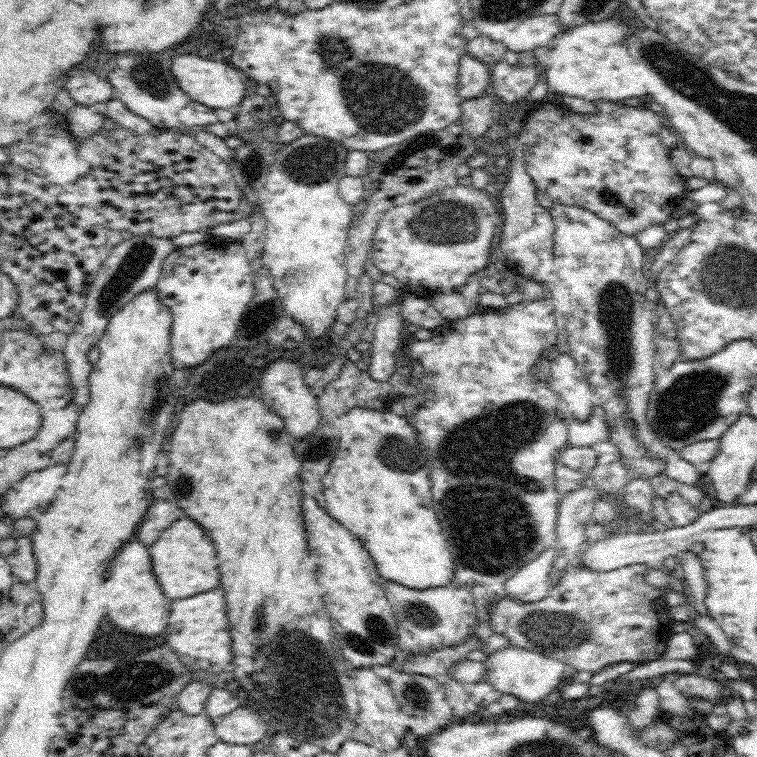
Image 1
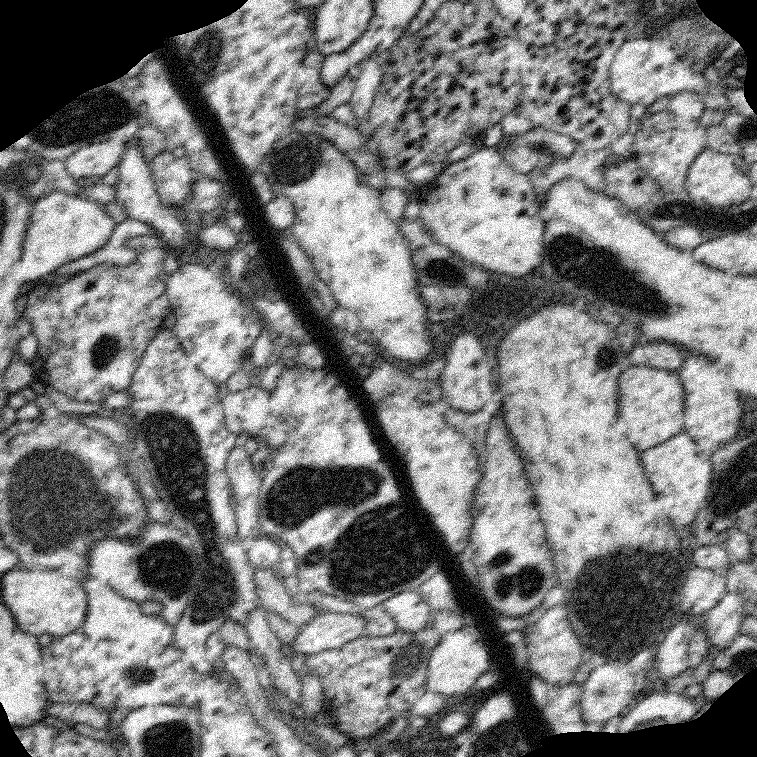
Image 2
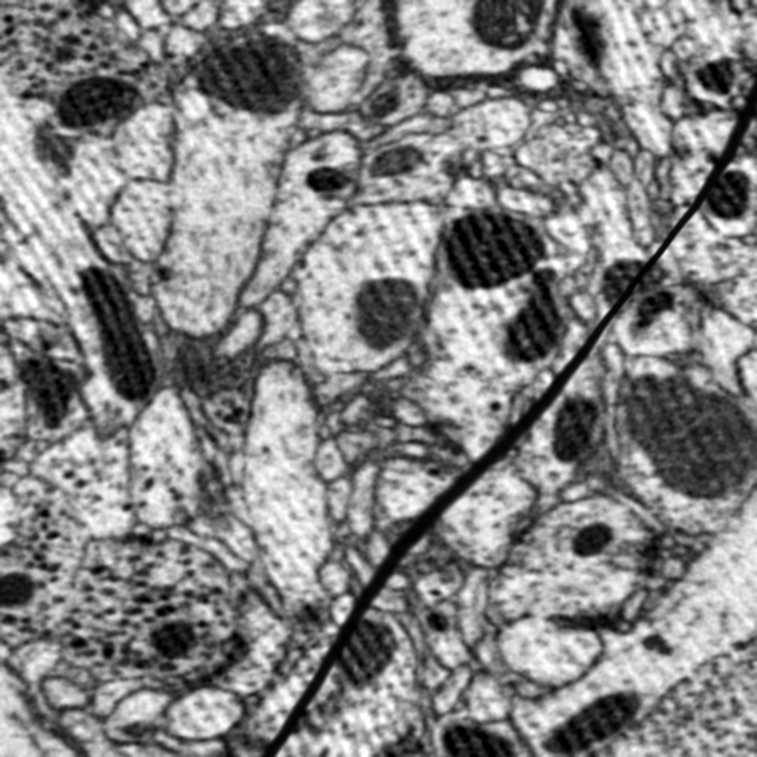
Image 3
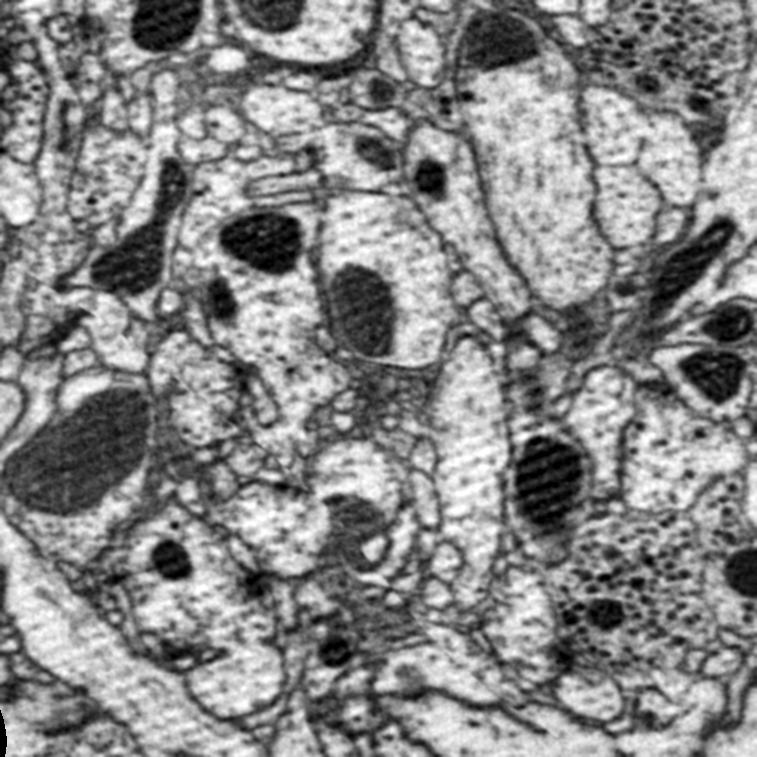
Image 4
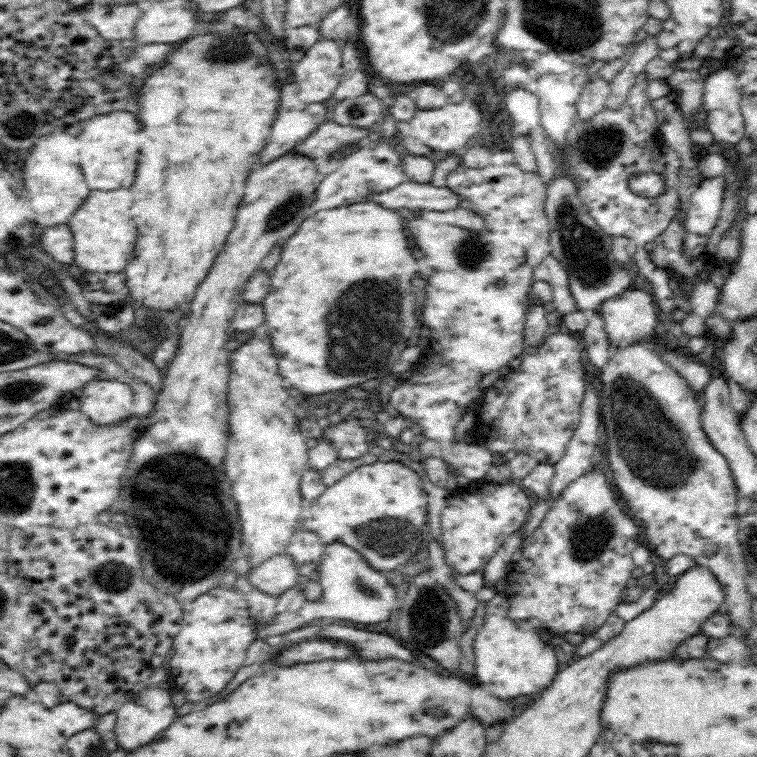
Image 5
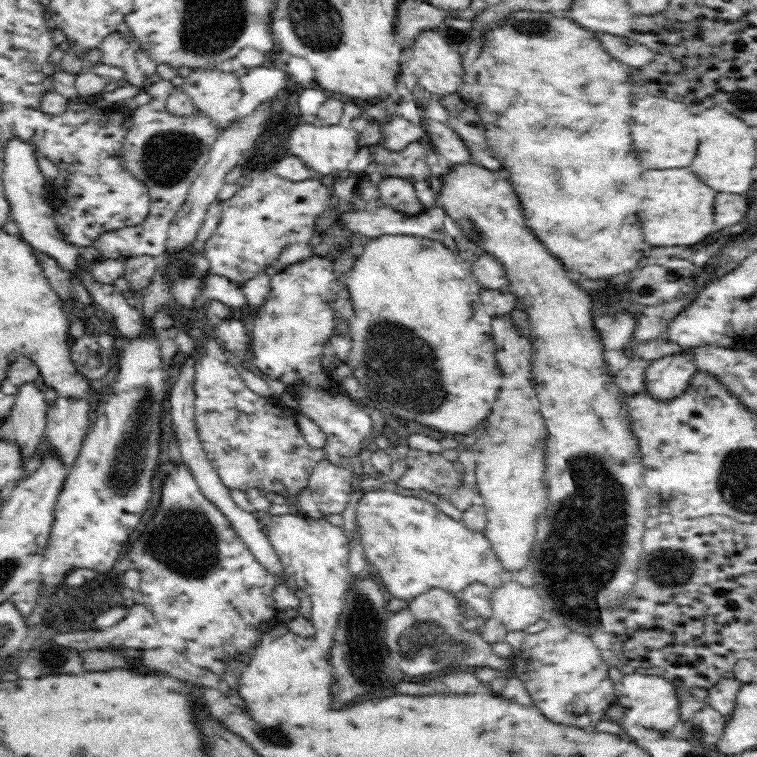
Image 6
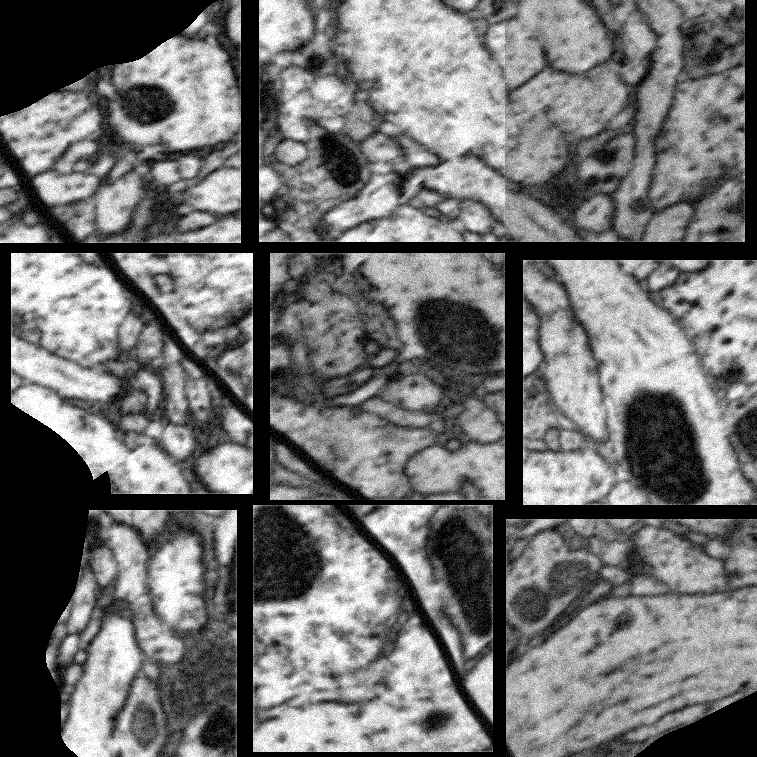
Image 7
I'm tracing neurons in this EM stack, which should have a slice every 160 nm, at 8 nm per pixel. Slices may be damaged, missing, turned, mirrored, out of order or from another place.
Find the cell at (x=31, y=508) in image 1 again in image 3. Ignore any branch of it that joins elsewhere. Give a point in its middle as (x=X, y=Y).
(x=7, y=288)

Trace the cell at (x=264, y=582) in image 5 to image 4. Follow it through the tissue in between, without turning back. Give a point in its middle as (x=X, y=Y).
(x=445, y=562)

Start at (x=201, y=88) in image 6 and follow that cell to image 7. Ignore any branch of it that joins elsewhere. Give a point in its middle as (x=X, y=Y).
(x=53, y=190)

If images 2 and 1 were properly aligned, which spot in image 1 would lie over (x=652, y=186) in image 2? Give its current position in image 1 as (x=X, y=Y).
(x=45, y=385)

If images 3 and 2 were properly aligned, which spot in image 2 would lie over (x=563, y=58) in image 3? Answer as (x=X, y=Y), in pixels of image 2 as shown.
(x=441, y=747)

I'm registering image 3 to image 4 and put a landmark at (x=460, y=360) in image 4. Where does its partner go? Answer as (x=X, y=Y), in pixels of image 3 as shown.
(x=274, y=374)

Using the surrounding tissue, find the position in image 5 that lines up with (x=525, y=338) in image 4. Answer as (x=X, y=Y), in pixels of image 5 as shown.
(x=212, y=349)

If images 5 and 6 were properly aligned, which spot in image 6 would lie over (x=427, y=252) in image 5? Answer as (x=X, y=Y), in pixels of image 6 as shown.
(x=320, y=272)

